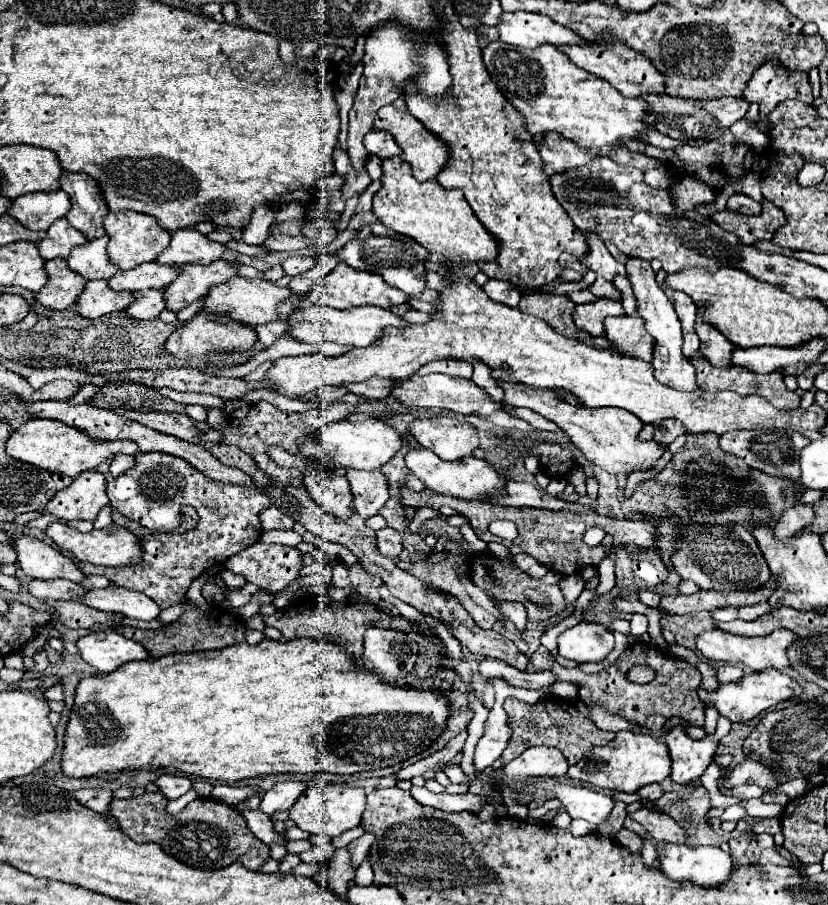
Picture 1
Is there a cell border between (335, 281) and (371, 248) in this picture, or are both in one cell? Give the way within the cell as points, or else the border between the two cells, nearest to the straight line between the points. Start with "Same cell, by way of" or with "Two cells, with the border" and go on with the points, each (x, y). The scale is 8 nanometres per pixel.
Two cells, with the border (342, 262), (350, 265), (353, 269), (370, 271), (380, 275), (387, 285), (401, 290), (402, 294), (410, 295), (410, 298)

